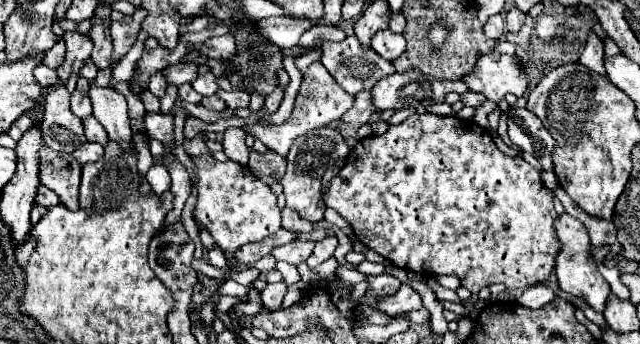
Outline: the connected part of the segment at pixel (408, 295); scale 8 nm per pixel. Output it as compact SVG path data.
M401 284L401 288L393 296L383 296L383 300L379 300L375 308L387 316L397 316L419 310L421 306L421 296L409 284Z

